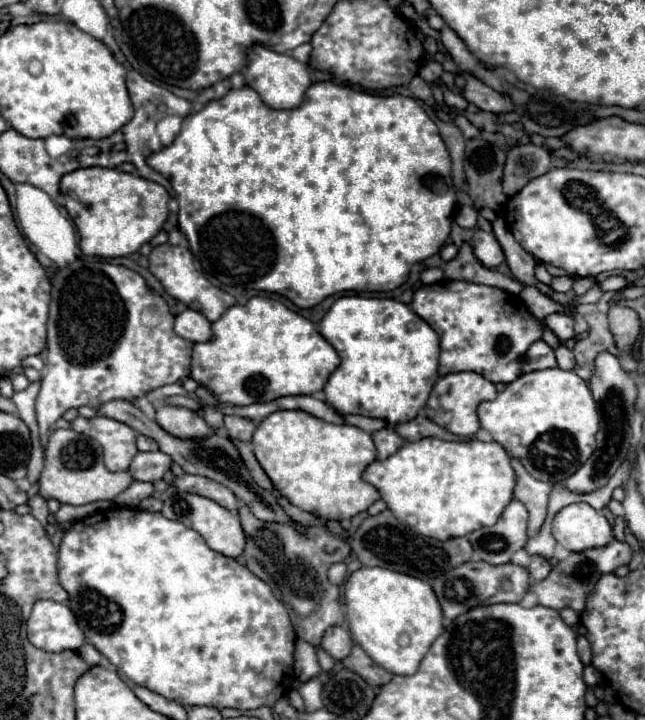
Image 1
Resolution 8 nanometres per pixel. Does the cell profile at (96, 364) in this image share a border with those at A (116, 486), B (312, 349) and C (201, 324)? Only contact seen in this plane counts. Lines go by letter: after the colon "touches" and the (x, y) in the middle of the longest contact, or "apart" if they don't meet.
A: touches (48, 437)
B: touches (190, 359)
C: touches (178, 334)

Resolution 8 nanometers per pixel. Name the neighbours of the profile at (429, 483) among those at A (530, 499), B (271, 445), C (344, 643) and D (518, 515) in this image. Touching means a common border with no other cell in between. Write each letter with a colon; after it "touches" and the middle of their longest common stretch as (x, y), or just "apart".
A: touches (514, 475)
B: touches (368, 482)
C: apart
D: touches (494, 522)

